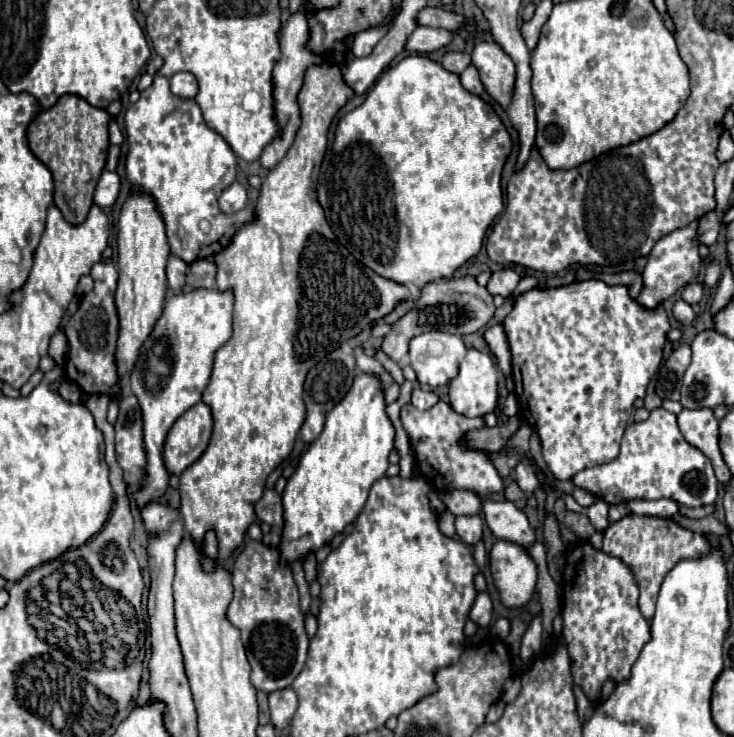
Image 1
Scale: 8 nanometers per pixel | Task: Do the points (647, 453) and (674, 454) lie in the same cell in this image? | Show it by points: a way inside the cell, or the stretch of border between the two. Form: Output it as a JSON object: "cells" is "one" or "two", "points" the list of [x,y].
{"cells":"one","points":[[659,454]]}

